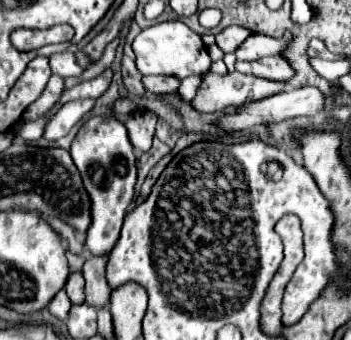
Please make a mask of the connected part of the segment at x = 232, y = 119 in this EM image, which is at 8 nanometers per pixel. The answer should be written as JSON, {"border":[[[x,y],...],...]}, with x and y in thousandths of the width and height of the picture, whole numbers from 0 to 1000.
{"border":[[[897,253],[812,259],[806,271],[721,300],[675,335],[647,335],[624,371],[635,382],[698,382],[744,359],[801,359],[840,341],[892,341],[932,318],[932,288]]]}

